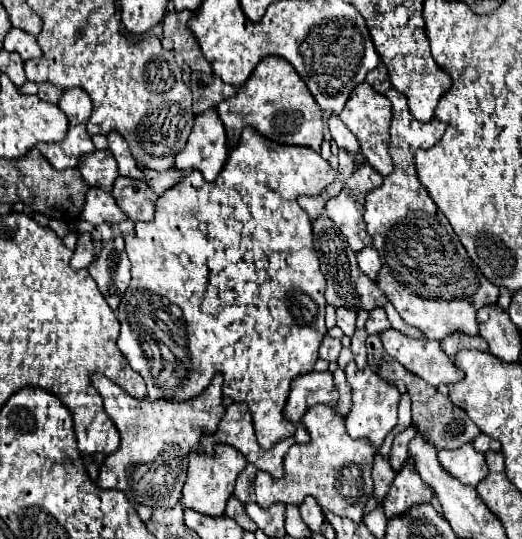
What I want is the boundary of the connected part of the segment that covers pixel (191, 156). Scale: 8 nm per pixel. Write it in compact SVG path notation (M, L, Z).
M215 109L197 115L195 127L187 139L185 149L175 157L177 169L197 169L207 181L213 181L227 161L225 127Z

